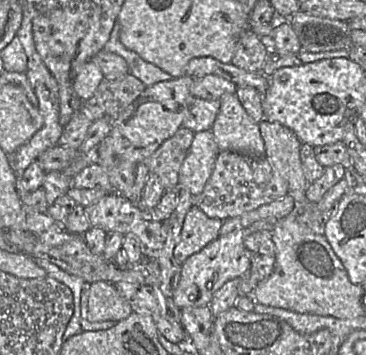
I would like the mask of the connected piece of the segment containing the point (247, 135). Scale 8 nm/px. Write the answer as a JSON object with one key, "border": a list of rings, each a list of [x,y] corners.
{"border":[[[227,93],[221,97],[211,132],[220,151],[236,152],[254,158],[265,157],[265,144],[259,123],[247,114],[236,93]]]}

